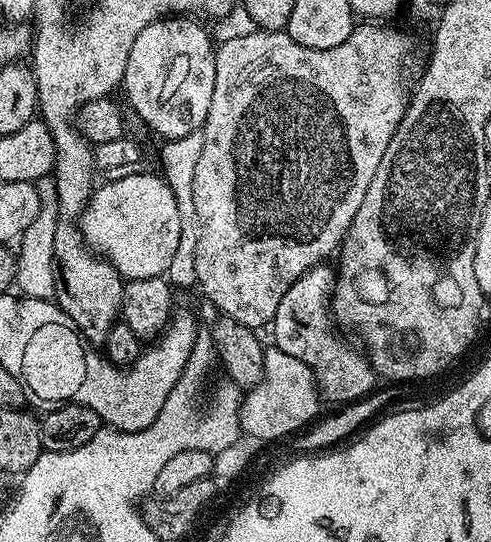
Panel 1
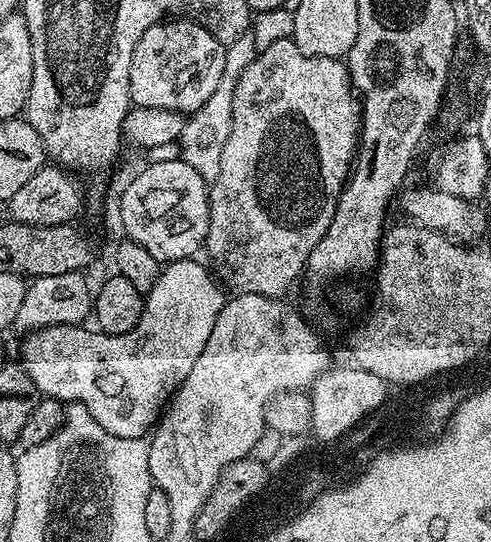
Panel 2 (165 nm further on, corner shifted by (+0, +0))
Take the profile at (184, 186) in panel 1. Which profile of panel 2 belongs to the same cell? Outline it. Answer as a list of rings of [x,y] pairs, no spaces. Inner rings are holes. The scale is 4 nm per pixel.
[[[249,30],[242,33],[232,44],[227,45],[226,57],[223,59],[223,71],[220,74],[218,84],[213,87],[203,106],[193,113],[183,126],[178,141],[180,145],[181,159],[202,176],[205,183],[211,184],[218,176],[221,168],[221,154],[224,149],[226,138],[230,134],[230,122],[232,121],[233,92],[237,86],[237,79],[242,70],[252,60],[258,49],[254,44],[254,36]]]

